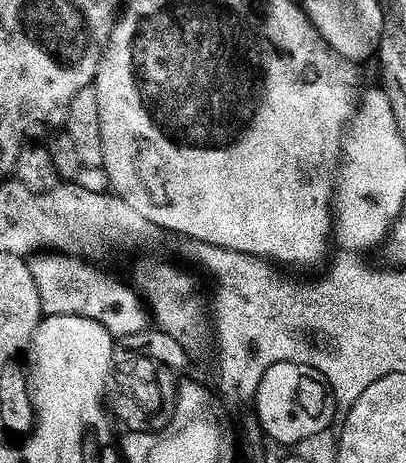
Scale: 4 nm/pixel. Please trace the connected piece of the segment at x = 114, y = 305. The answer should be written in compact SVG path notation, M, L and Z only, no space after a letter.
M37 252L27 259L27 265L40 293L40 308L45 315L86 316L108 329L116 340L146 329L146 312L133 287L111 278L106 271L96 267L99 265L59 252Z

